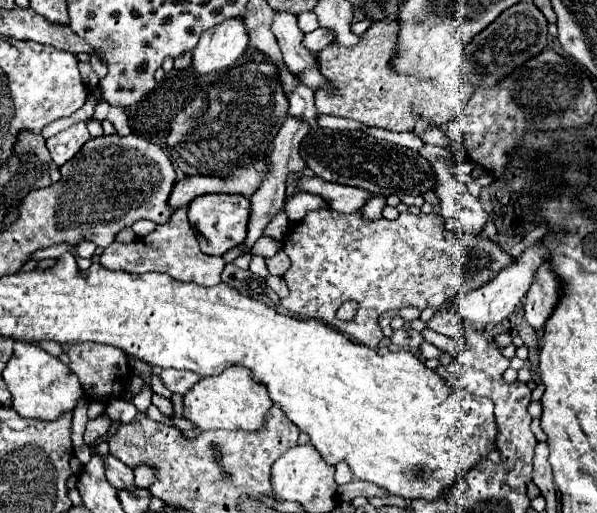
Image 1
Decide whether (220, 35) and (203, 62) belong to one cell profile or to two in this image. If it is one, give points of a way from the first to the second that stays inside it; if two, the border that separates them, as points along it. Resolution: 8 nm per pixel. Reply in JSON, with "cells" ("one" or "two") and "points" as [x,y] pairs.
{"cells":"one","points":[[212,60]]}

